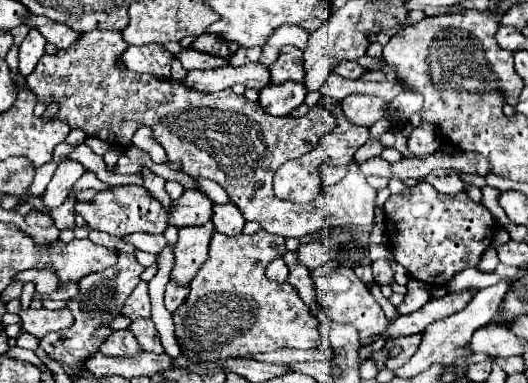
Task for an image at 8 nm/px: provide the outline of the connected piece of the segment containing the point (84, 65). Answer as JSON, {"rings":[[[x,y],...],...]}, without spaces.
{"rings":[[[85,32],[79,34],[77,44],[73,48],[57,50],[55,54],[41,56],[37,68],[27,76],[27,88],[37,96],[37,100],[45,106],[55,102],[59,112],[53,114],[53,120],[61,120],[69,124],[69,128],[79,128],[91,138],[99,138],[107,144],[115,144],[119,148],[133,146],[131,138],[141,126],[149,126],[153,130],[153,140],[159,142],[167,158],[171,162],[179,162],[183,172],[193,178],[209,178],[223,186],[229,194],[229,200],[237,204],[247,222],[257,222],[265,232],[277,234],[283,238],[301,238],[305,234],[317,232],[327,226],[369,226],[375,216],[375,190],[367,184],[365,176],[359,172],[359,166],[351,162],[349,174],[333,186],[333,192],[321,192],[313,202],[295,204],[287,200],[279,200],[273,194],[273,176],[277,168],[285,160],[297,160],[299,156],[313,150],[319,138],[335,128],[335,118],[327,112],[325,106],[315,104],[303,118],[293,116],[271,116],[267,114],[259,102],[251,102],[245,96],[233,94],[233,90],[221,90],[213,94],[201,94],[179,80],[161,80],[149,74],[125,72],[119,70],[121,54],[127,44],[121,32]]]}

